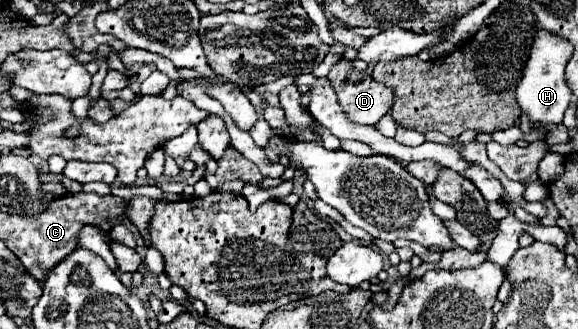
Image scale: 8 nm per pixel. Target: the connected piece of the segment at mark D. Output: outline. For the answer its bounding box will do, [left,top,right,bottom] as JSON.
[328,61,392,125]

